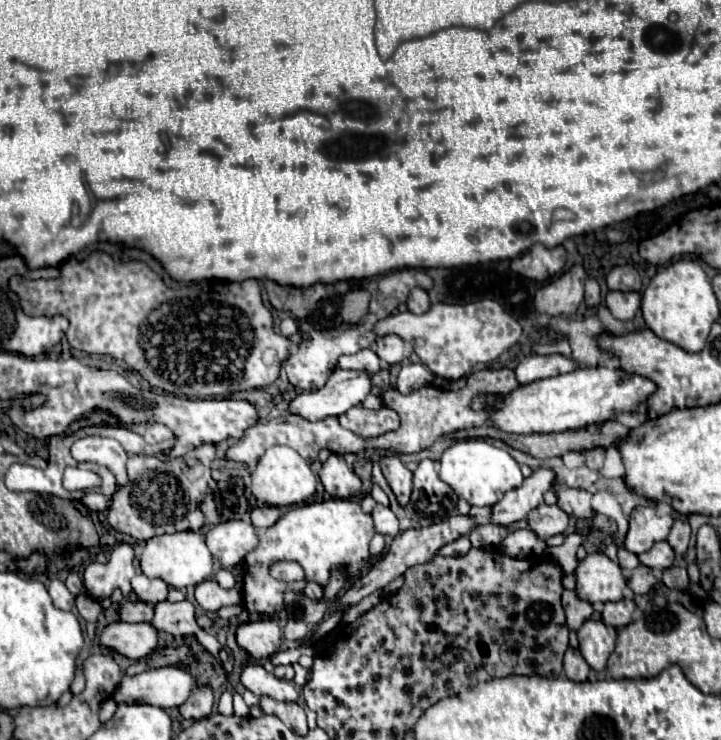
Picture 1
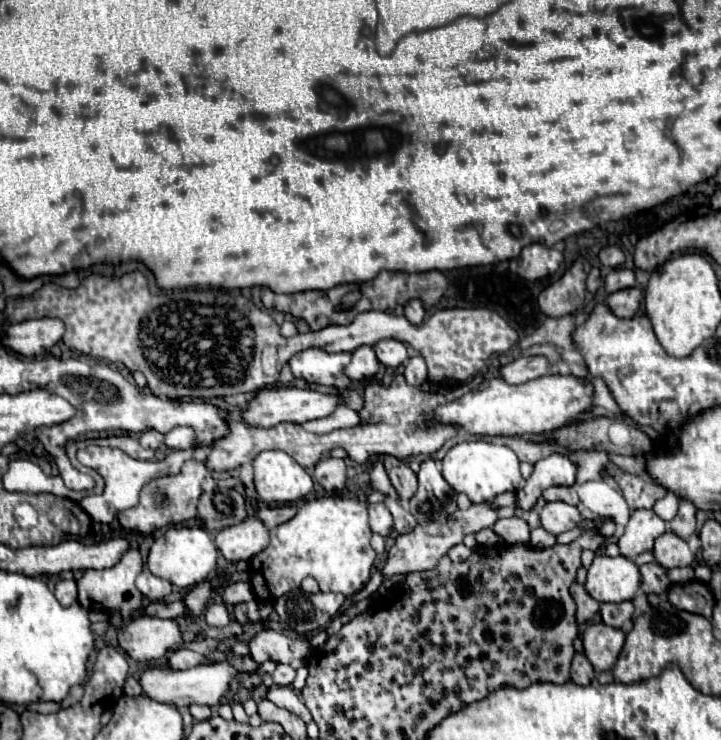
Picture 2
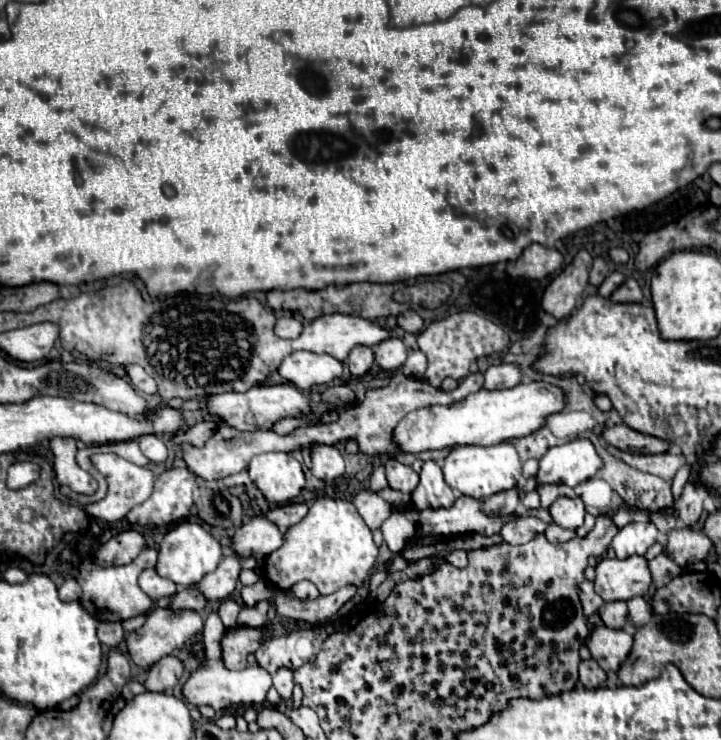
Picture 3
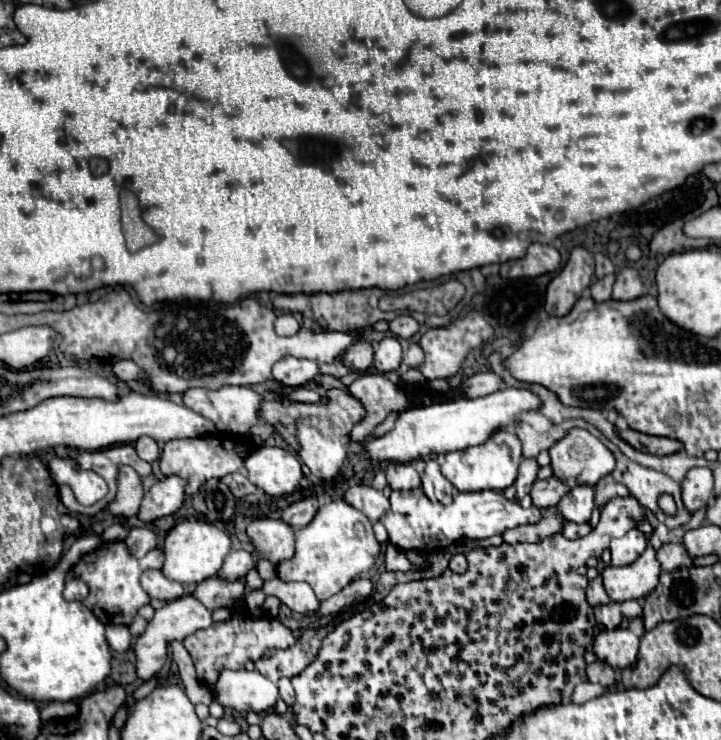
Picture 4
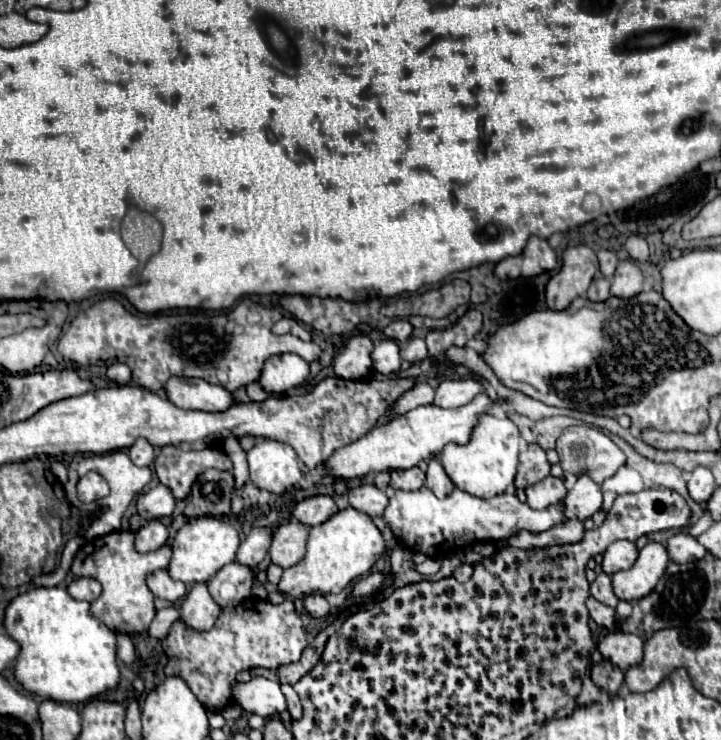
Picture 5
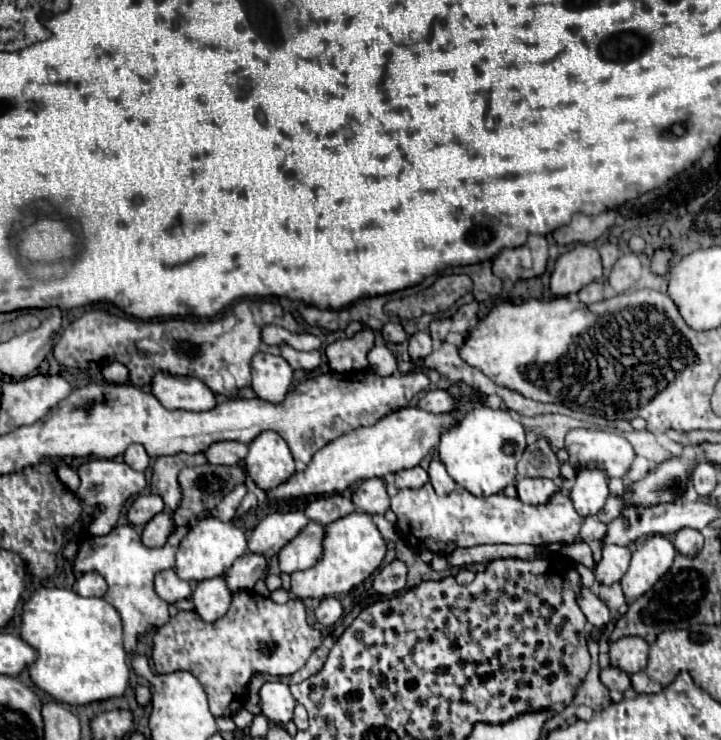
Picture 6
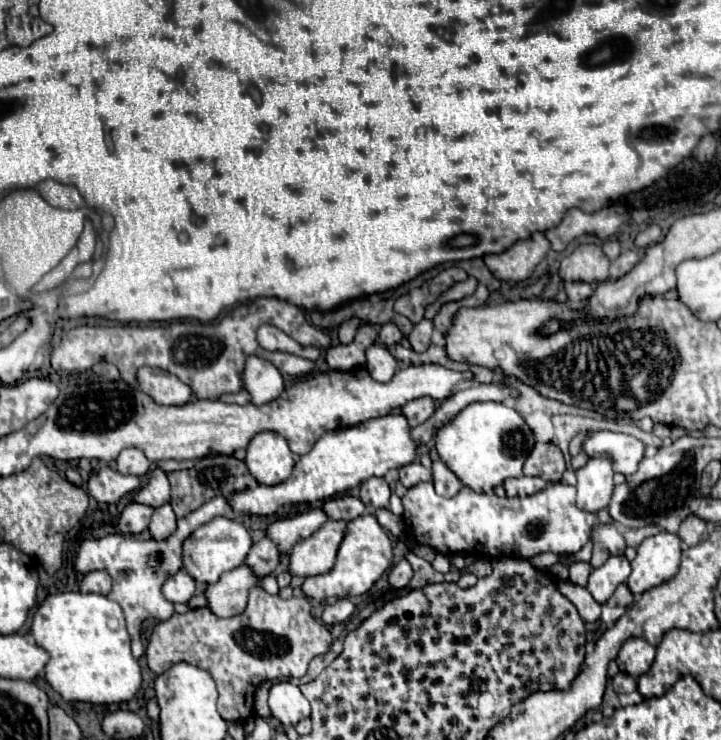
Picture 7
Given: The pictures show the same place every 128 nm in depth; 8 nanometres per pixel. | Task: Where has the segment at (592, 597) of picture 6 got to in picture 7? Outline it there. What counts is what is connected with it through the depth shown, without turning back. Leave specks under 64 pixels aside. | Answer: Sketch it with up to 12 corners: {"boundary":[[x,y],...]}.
{"boundary":[[558,580],[556,588],[586,622],[600,618],[602,606],[586,588]]}

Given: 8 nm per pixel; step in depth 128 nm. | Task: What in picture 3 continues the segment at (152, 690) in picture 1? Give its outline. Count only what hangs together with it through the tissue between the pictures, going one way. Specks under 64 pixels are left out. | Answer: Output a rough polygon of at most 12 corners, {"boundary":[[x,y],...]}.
{"boundary":[[218,612],[204,622],[206,662],[184,698],[216,712],[266,702],[272,676],[260,666],[228,670]]}

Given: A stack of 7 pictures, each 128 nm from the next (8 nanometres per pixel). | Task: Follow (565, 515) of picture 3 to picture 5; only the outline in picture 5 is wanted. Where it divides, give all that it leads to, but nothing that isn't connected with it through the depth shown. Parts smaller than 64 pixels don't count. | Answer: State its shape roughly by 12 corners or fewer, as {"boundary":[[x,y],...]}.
{"boundary":[[578,476],[564,498],[566,514],[580,520],[602,508],[602,488]]}

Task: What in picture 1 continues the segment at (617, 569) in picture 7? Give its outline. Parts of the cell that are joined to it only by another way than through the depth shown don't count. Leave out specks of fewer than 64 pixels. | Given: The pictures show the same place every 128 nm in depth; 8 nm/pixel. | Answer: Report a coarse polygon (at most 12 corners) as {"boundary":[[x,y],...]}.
{"boundary":[[668,504],[640,506],[630,514],[626,550],[642,554],[666,540]]}

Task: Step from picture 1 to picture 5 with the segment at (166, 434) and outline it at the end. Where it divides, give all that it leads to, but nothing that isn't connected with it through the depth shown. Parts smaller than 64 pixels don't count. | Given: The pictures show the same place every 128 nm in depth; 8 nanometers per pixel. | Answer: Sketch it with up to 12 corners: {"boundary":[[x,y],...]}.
{"boundary":[[140,438],[128,450],[136,466],[150,466],[154,448]]}

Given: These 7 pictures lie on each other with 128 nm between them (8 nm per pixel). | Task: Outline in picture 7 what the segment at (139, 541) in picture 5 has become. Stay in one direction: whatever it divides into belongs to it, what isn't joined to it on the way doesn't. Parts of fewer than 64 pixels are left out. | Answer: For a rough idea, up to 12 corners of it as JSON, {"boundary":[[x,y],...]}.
{"boundary":[[170,504],[154,508],[150,534],[156,540],[176,530]]}

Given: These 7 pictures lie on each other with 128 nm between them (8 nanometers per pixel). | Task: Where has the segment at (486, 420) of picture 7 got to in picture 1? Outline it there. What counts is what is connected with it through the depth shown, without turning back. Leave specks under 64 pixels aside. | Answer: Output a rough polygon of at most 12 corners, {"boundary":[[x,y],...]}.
{"boundary":[[486,440],[454,442],[440,478],[472,506],[524,482],[518,462]]}

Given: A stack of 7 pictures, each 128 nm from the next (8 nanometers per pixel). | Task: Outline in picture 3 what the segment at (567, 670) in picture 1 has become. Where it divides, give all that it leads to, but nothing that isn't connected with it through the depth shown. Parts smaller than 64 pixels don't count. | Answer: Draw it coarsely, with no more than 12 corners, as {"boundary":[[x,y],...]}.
{"boundary":[[596,660],[580,662],[580,682],[600,688],[606,672]]}

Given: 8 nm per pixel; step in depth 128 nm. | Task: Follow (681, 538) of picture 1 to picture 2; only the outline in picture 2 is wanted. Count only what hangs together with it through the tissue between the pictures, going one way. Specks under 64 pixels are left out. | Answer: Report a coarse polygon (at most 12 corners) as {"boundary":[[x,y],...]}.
{"boundary":[[680,502],[670,522],[674,534],[688,540],[696,530],[696,506]]}

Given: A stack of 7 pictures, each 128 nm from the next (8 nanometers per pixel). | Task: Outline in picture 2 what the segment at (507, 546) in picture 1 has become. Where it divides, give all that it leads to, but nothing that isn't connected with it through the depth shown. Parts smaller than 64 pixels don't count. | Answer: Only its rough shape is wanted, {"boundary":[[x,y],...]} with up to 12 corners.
{"boundary":[[534,528],[532,548],[548,548],[556,544],[556,536],[544,528]]}

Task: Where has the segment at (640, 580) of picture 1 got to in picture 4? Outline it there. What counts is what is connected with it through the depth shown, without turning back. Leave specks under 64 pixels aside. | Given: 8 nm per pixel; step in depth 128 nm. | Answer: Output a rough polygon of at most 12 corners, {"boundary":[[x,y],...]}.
{"boundary":[[682,542],[662,544],[658,560],[666,572],[694,564]]}

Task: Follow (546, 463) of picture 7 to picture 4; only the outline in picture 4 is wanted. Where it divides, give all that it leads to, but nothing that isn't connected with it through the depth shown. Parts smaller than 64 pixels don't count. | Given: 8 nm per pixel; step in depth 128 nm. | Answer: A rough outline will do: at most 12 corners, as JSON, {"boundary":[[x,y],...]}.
{"boundary":[[522,458],[516,482],[504,490],[510,500],[526,496],[538,476],[538,462]]}

